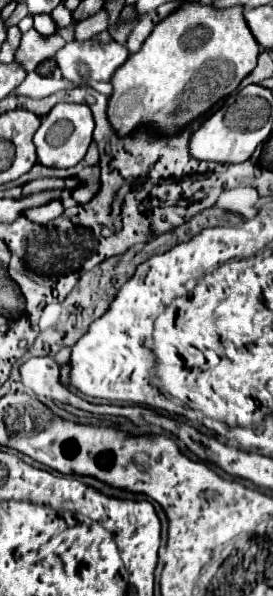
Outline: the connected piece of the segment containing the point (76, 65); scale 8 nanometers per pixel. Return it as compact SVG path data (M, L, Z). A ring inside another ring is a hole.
M90 38L84 42L66 42L54 58L68 82L86 86L90 82L110 80L114 70L126 62L128 50L118 42L98 42Z

